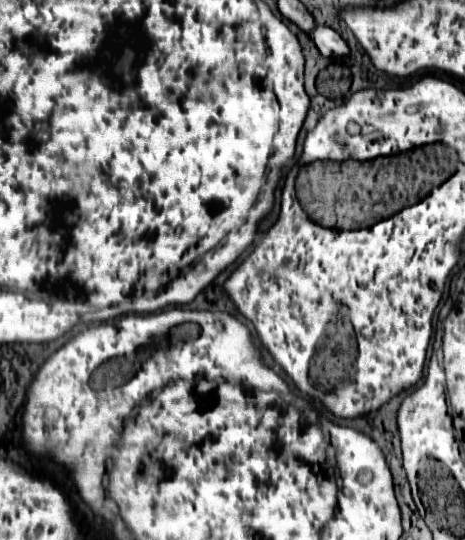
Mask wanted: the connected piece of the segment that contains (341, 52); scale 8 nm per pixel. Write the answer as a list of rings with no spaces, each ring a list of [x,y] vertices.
[[[318,25],[318,29],[314,29],[314,33],[310,37],[324,57],[346,57],[346,55],[350,55],[348,43],[330,27]]]

